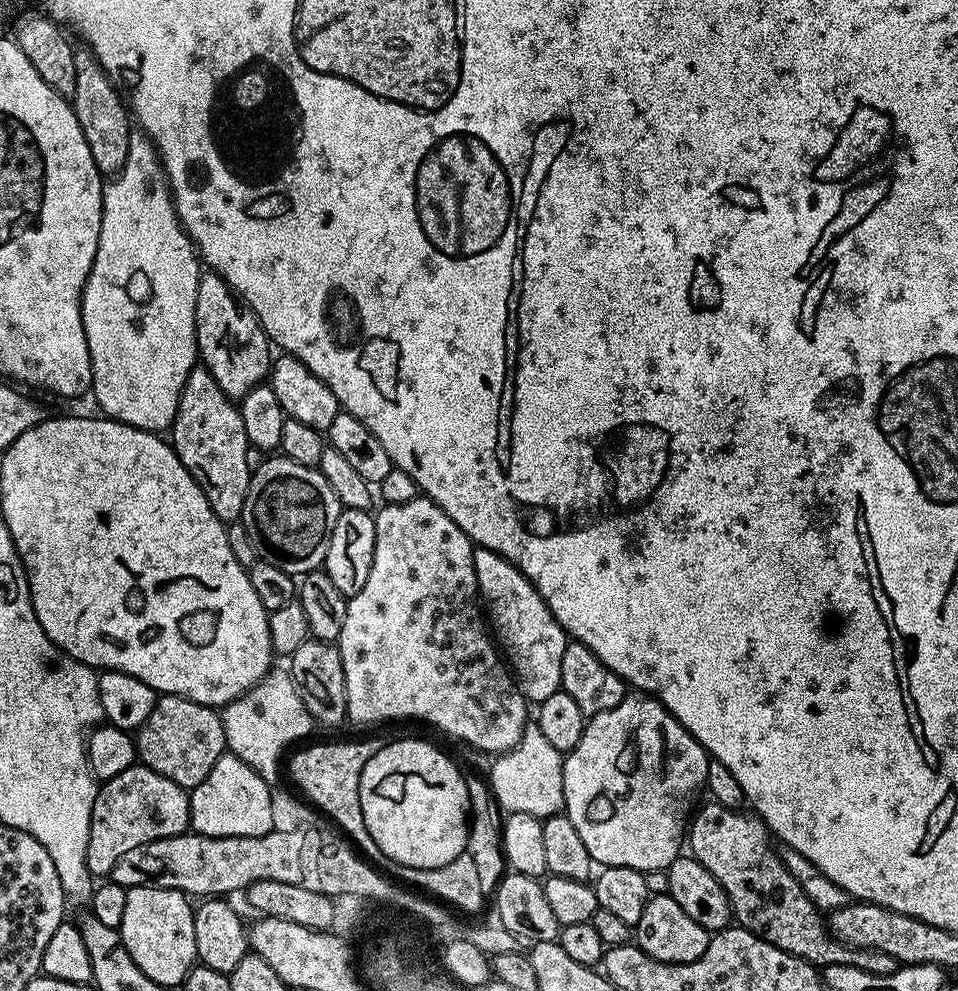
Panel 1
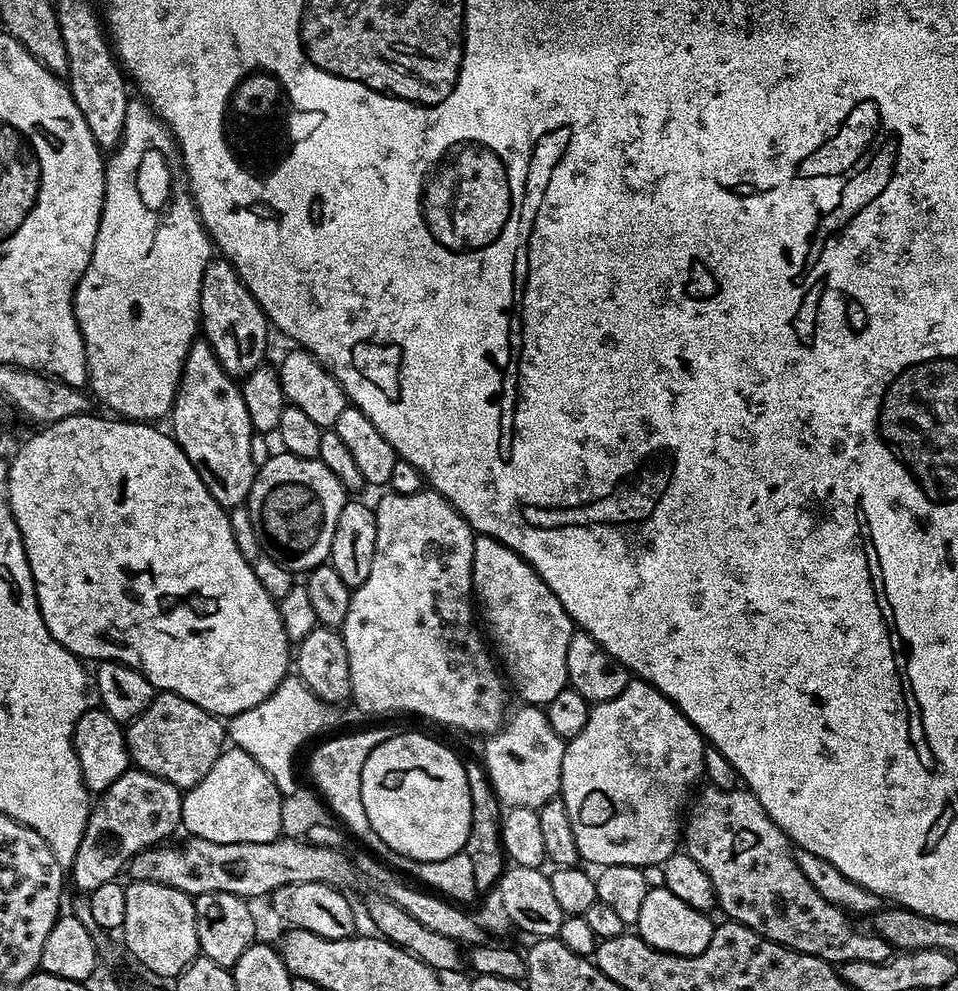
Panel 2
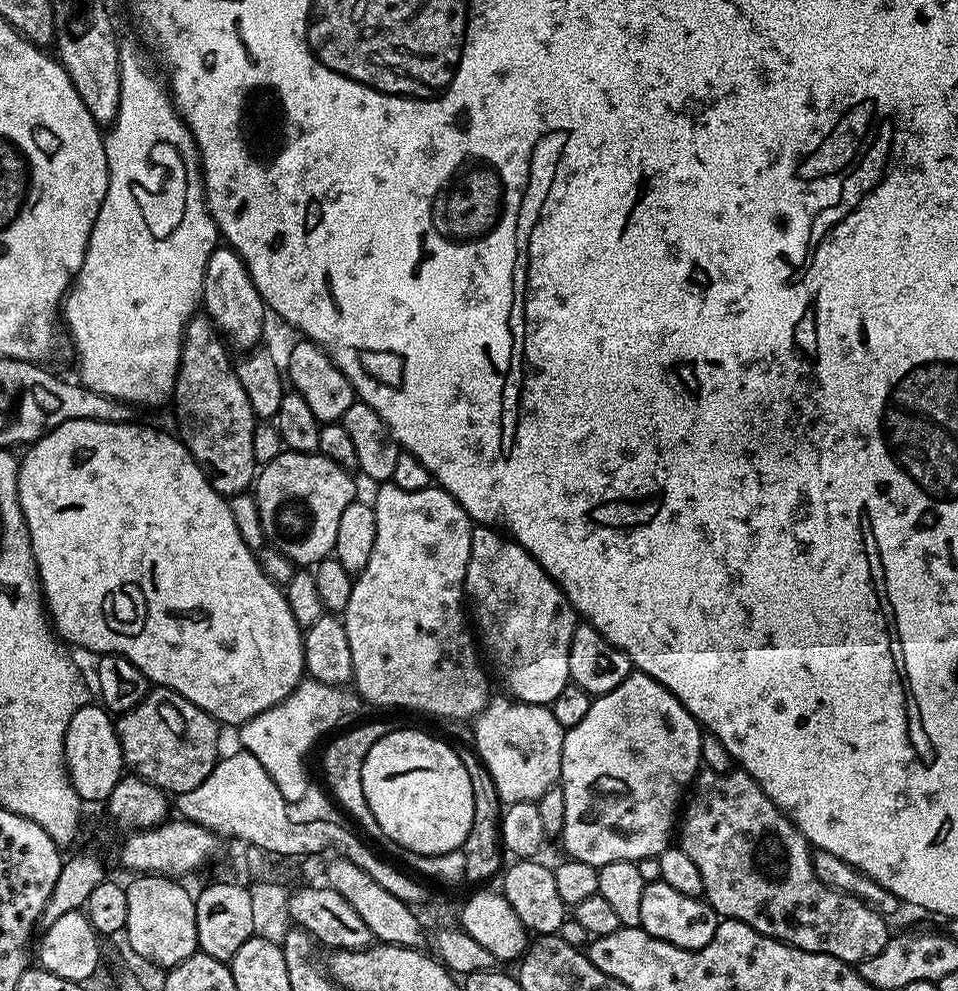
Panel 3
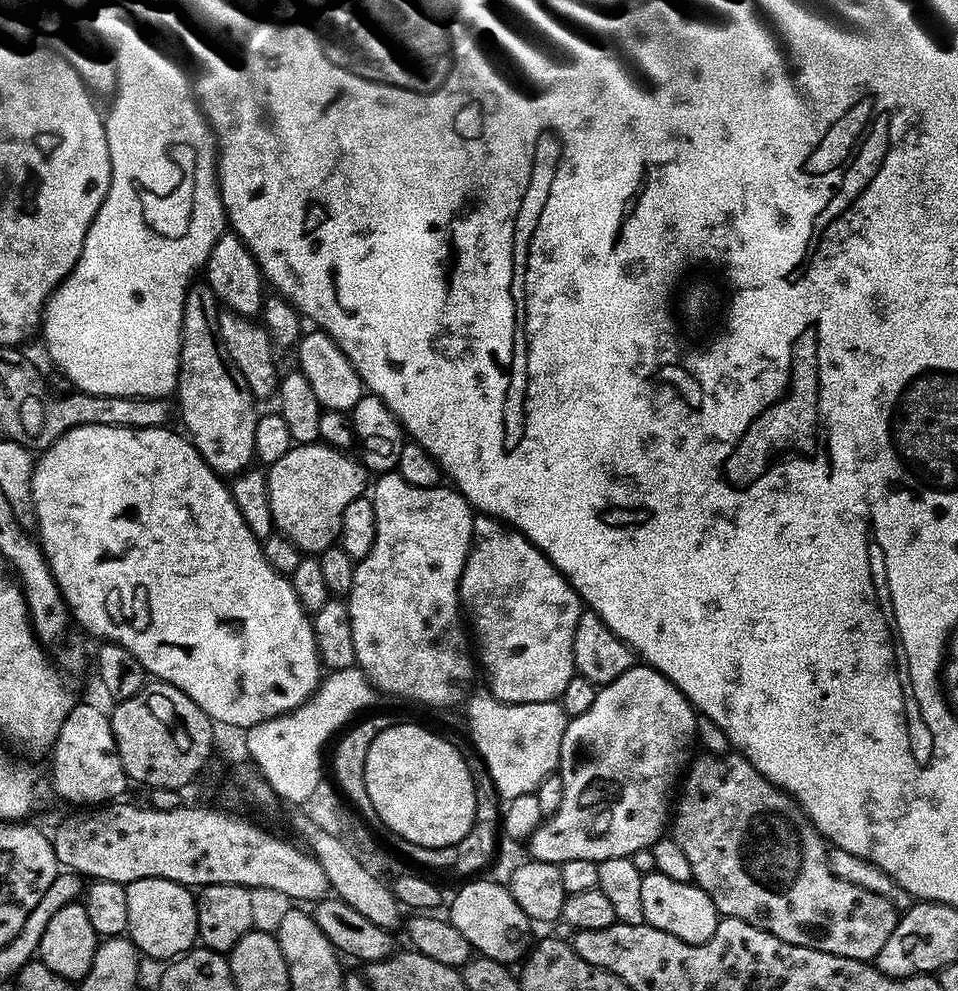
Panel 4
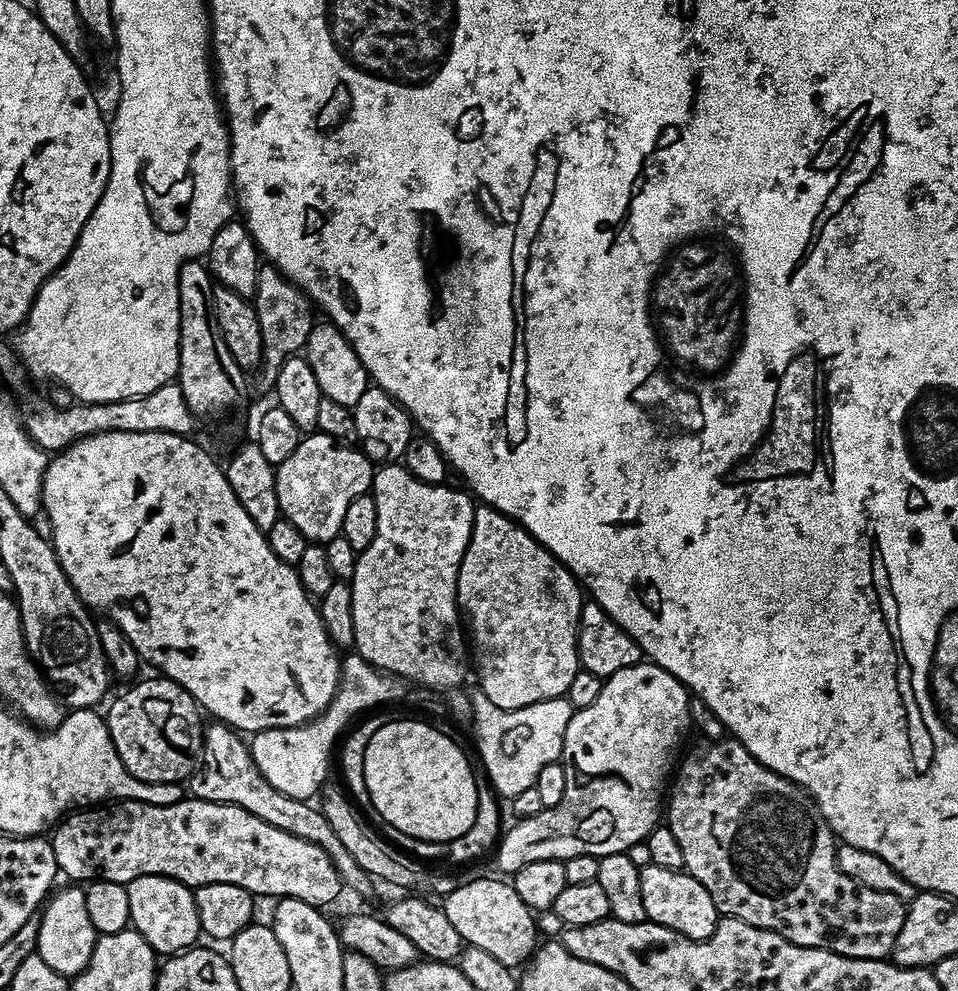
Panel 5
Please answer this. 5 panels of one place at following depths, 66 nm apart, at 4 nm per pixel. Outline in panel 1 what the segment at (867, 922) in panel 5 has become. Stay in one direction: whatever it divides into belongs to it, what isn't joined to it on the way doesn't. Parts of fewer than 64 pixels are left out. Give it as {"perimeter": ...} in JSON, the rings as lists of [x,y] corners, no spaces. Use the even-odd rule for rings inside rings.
{"perimeter":[[[708,802],[708,805],[698,812],[691,817],[690,827],[686,832],[687,847],[692,847],[692,859],[706,866],[706,870],[710,870],[714,878],[718,878],[722,890],[730,898],[732,914],[739,927],[770,942],[770,946],[778,946],[778,950],[786,950],[802,958],[807,964],[815,964],[821,969],[826,966],[858,966],[858,970],[870,970],[870,974],[894,974],[894,970],[900,968],[900,963],[890,958],[890,954],[882,954],[873,948],[852,948],[829,933],[825,913],[816,908],[814,902],[810,902],[802,886],[798,886],[794,874],[786,870],[779,851],[774,847],[773,837],[759,816],[748,810],[727,808],[715,802]]]}

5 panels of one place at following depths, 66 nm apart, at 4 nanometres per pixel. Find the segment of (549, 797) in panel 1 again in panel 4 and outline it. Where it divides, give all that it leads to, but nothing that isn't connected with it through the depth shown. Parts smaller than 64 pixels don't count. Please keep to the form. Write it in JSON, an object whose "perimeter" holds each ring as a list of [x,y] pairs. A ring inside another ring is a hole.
{"perimeter":[[[479,690],[473,691],[471,695],[469,695],[466,701],[466,709],[468,708],[468,728],[472,731],[472,736],[470,736],[470,742],[473,744],[478,750],[478,754],[484,761],[486,762],[486,766],[490,770],[490,778],[494,782],[494,786],[496,787],[497,792],[500,793],[501,797],[505,801],[513,800],[514,798],[518,798],[522,794],[530,794],[531,792],[535,792],[536,787],[541,784],[542,781],[547,778],[547,776],[553,775],[559,769],[560,766],[560,751],[562,750],[562,734],[566,730],[566,726],[568,725],[570,717],[568,717],[562,705],[559,702],[554,700],[547,700],[546,702],[526,702],[525,704],[507,704],[506,702],[502,702],[496,696],[493,696],[491,692],[487,690]]]}

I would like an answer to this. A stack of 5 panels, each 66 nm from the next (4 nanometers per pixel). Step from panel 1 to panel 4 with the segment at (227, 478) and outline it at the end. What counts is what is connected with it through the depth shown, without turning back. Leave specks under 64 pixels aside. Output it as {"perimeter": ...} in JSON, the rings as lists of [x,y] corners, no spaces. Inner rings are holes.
{"perimeter":[[[193,282],[188,288],[188,297],[184,300],[182,314],[182,330],[180,332],[180,372],[176,376],[174,399],[180,403],[180,420],[184,423],[183,431],[193,446],[202,454],[216,475],[221,478],[231,478],[240,475],[253,463],[254,426],[258,415],[258,401],[253,396],[250,386],[246,386],[246,378],[242,378],[238,366],[230,358],[226,346],[218,330],[218,318],[222,311],[216,299],[214,290],[206,282]]]}

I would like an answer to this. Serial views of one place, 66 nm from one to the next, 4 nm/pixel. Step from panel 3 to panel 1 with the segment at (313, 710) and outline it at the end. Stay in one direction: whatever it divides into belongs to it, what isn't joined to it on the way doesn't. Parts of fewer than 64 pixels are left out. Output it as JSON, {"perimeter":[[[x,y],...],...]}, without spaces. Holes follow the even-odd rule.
{"perimeter":[[[279,666],[269,670],[246,695],[223,705],[222,719],[227,751],[248,763],[271,786],[276,784],[280,772],[282,776],[280,755],[314,729],[314,721],[302,702],[302,694],[298,694],[291,671],[284,669],[283,672]]]}

